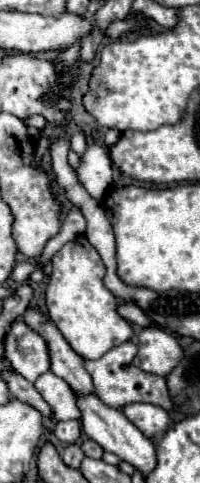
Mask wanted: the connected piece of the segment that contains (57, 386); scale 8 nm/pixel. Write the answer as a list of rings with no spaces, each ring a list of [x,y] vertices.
[[[53,372],[41,374],[35,380],[35,388],[43,396],[43,400],[51,406],[51,412],[53,412],[55,420],[81,418],[81,412],[77,408],[75,392],[71,390],[71,386],[63,378],[55,376]]]

